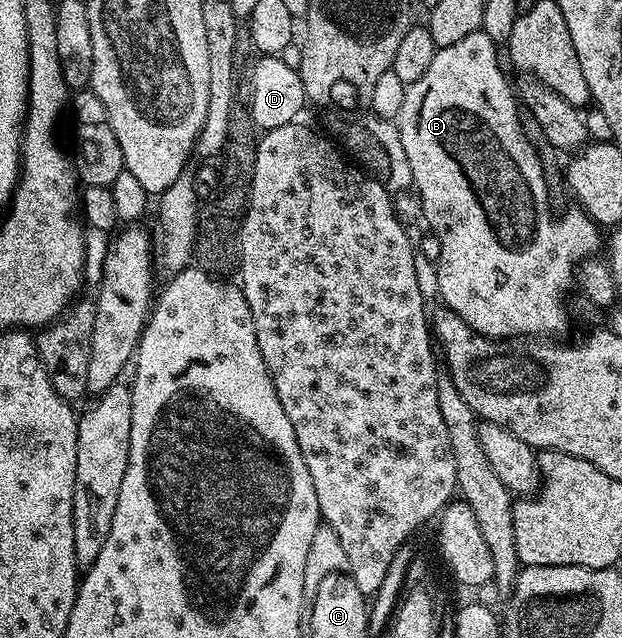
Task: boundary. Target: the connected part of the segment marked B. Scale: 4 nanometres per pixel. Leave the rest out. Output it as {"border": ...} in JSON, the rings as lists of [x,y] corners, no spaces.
{"border":[[[481,30],[468,33],[456,45],[440,47],[436,57],[432,57],[432,65],[424,72],[420,81],[409,84],[406,88],[403,108],[400,109],[396,122],[398,132],[404,143],[404,150],[408,155],[414,178],[413,190],[422,201],[421,218],[430,227],[429,230],[440,241],[440,257],[436,261],[439,275],[439,291],[441,302],[450,310],[456,312],[460,321],[464,321],[476,333],[489,339],[514,339],[518,335],[527,337],[562,337],[569,325],[570,319],[566,316],[566,294],[570,287],[575,286],[576,272],[584,259],[597,256],[604,243],[604,235],[599,224],[595,223],[585,211],[573,209],[563,215],[554,216],[550,212],[550,191],[546,188],[546,171],[534,152],[528,136],[522,132],[522,123],[518,120],[520,103],[512,90],[512,83],[506,80],[502,67],[498,64],[499,48]]]}

